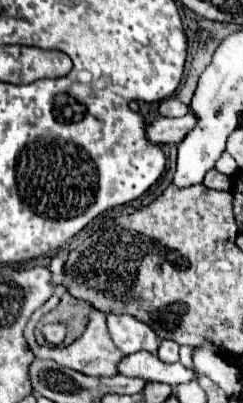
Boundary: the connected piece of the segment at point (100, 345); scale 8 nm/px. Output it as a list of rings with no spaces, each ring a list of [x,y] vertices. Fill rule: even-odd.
[[[56,293],[56,295],[52,295],[40,309],[36,309],[36,311],[32,313],[32,317],[30,317],[30,321],[28,321],[26,329],[24,329],[24,337],[26,337],[32,353],[34,353],[36,357],[42,357],[42,359],[52,359],[52,361],[56,361],[56,363],[62,365],[62,367],[76,369],[76,371],[80,371],[80,373],[84,373],[84,375],[118,374],[118,363],[125,355],[117,347],[114,347],[114,343],[112,343],[112,339],[110,339],[110,335],[108,335],[108,331],[106,331],[106,315],[104,315],[102,311],[98,311],[98,309],[94,309],[94,311],[90,313],[86,331],[84,331],[74,343],[70,343],[68,347],[42,347],[42,345],[36,343],[36,337],[34,337],[34,327],[36,327],[36,323],[40,321],[40,317],[42,317],[46,311],[50,311],[50,305],[58,305],[58,303],[60,303],[60,295]]]

